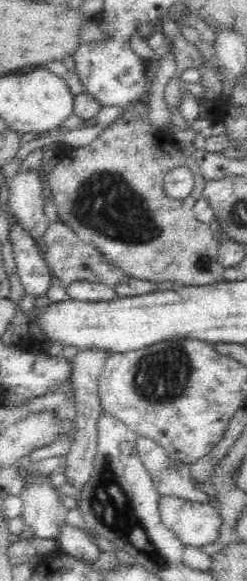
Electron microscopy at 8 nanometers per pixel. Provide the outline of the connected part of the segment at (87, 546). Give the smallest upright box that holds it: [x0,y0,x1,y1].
[57,521,102,562]

